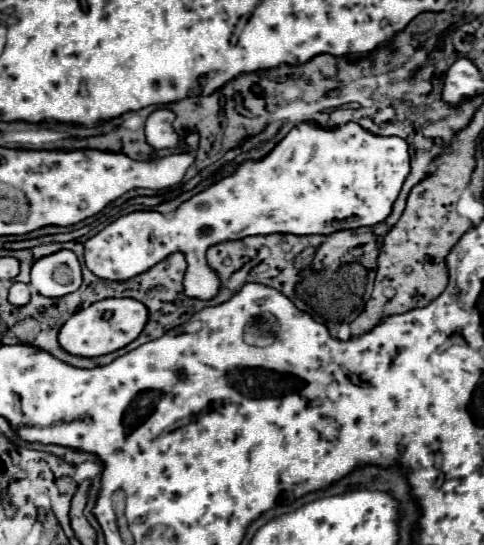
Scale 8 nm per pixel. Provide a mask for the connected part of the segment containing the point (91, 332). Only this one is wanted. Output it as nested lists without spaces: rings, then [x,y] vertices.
[[[107,298],[107,300],[91,304],[89,308],[75,312],[63,324],[63,328],[59,332],[59,344],[69,354],[97,358],[97,356],[115,352],[115,350],[127,346],[129,342],[133,342],[143,332],[147,320],[149,320],[149,310],[145,310],[145,304],[141,304],[133,298]]]

